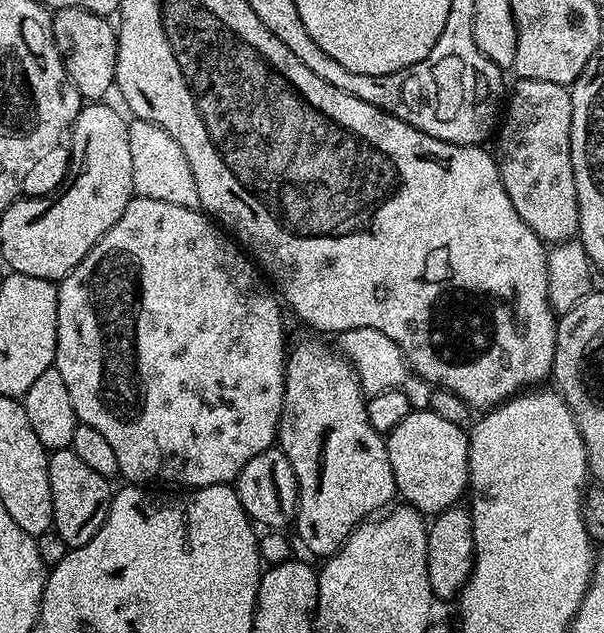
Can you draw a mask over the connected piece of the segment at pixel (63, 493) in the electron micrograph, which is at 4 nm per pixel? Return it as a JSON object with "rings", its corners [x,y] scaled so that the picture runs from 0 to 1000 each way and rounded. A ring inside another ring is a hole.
{"rings":[[[93,708],[79,719],[81,768],[88,780],[88,837],[111,858],[113,867],[132,866],[167,837],[184,804],[185,760],[161,749],[119,708]]]}

